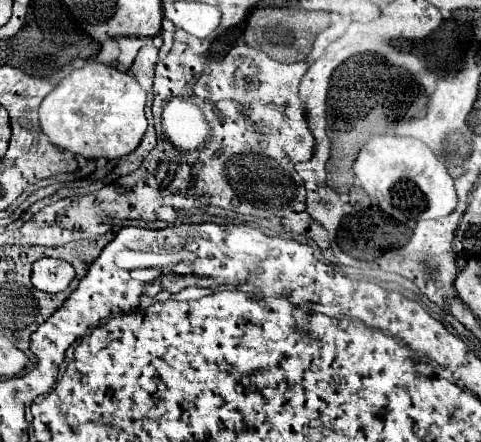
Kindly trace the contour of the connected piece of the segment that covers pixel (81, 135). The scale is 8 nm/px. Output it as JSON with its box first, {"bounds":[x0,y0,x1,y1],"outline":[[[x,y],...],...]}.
{"bounds":[39,63,147,159],"outline":[[[87,63],[71,71],[41,103],[39,125],[49,141],[85,159],[119,159],[137,149],[147,129],[145,91],[133,75],[111,65]]]}

